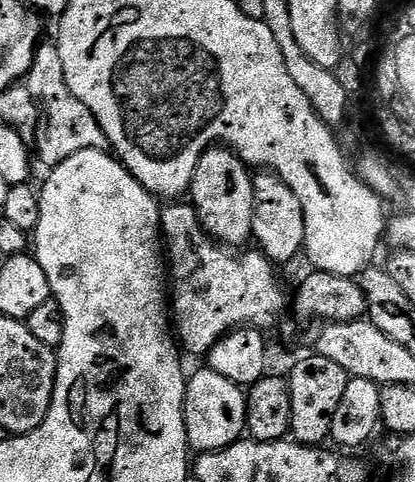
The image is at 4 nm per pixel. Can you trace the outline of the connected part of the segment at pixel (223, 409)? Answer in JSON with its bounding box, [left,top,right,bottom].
[183,370,247,454]

